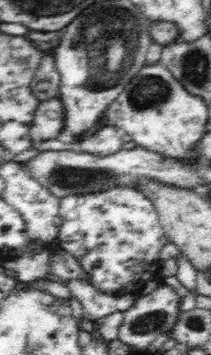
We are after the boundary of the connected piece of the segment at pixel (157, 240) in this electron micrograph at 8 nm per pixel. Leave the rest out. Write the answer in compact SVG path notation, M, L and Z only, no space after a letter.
M115 186L100 192L67 195L67 197L62 197L59 205L59 218L62 219L62 225L58 227L57 240L59 247L77 258L84 273L89 275L89 281L92 282L99 291L113 296L135 294L141 292L147 281L159 279L159 271L162 266L162 260L159 257L159 253L161 253L161 249L163 249L164 246L167 247L170 241L168 240L168 236L165 235L163 226L159 224L159 215L157 214L157 210L155 210L154 203L150 199L147 199L136 187Z

